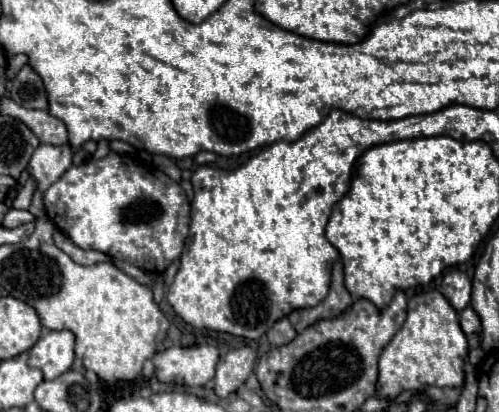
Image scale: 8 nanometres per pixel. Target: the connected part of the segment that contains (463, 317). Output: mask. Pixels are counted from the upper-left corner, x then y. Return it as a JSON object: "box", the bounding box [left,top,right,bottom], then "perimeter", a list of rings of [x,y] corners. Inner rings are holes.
{"box":[459,306,481,334],"perimeter":[[[467,306],[465,310],[459,312],[459,320],[461,320],[461,328],[465,334],[475,334],[481,332],[481,320],[475,314],[475,310],[471,306]]]}

